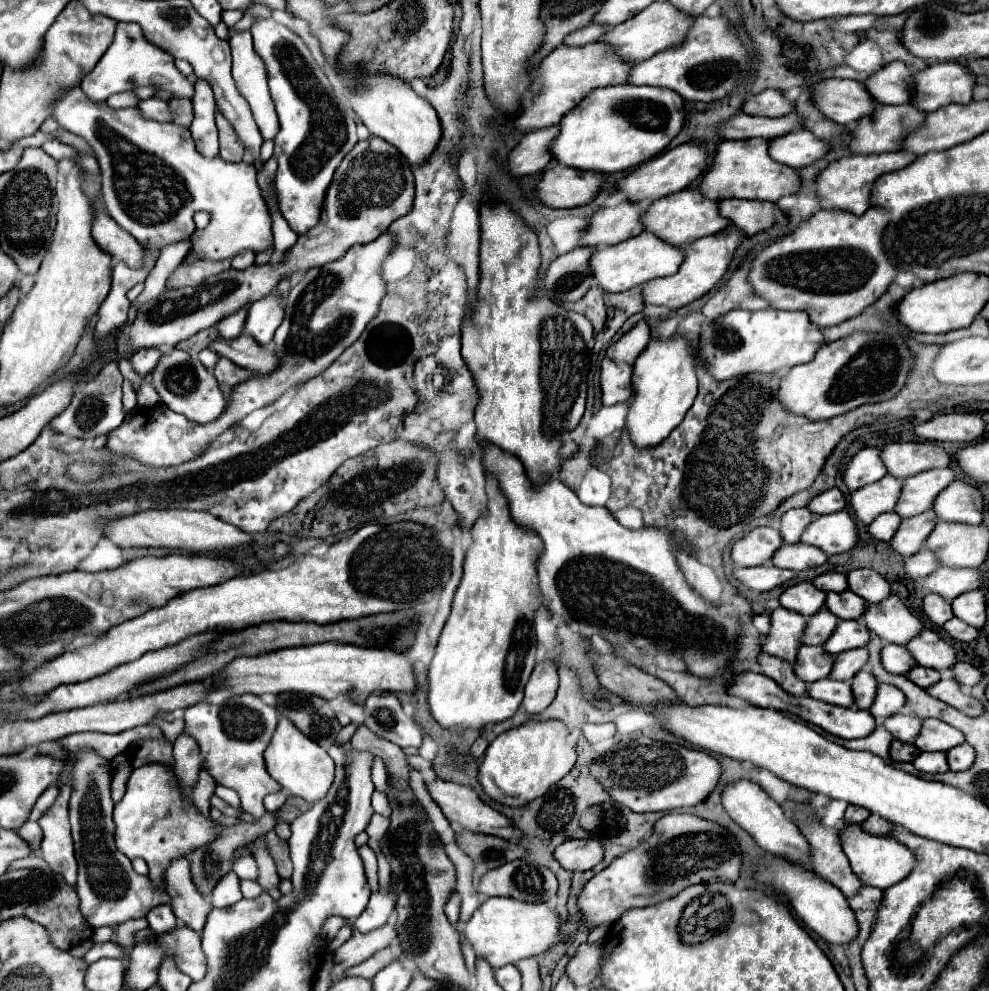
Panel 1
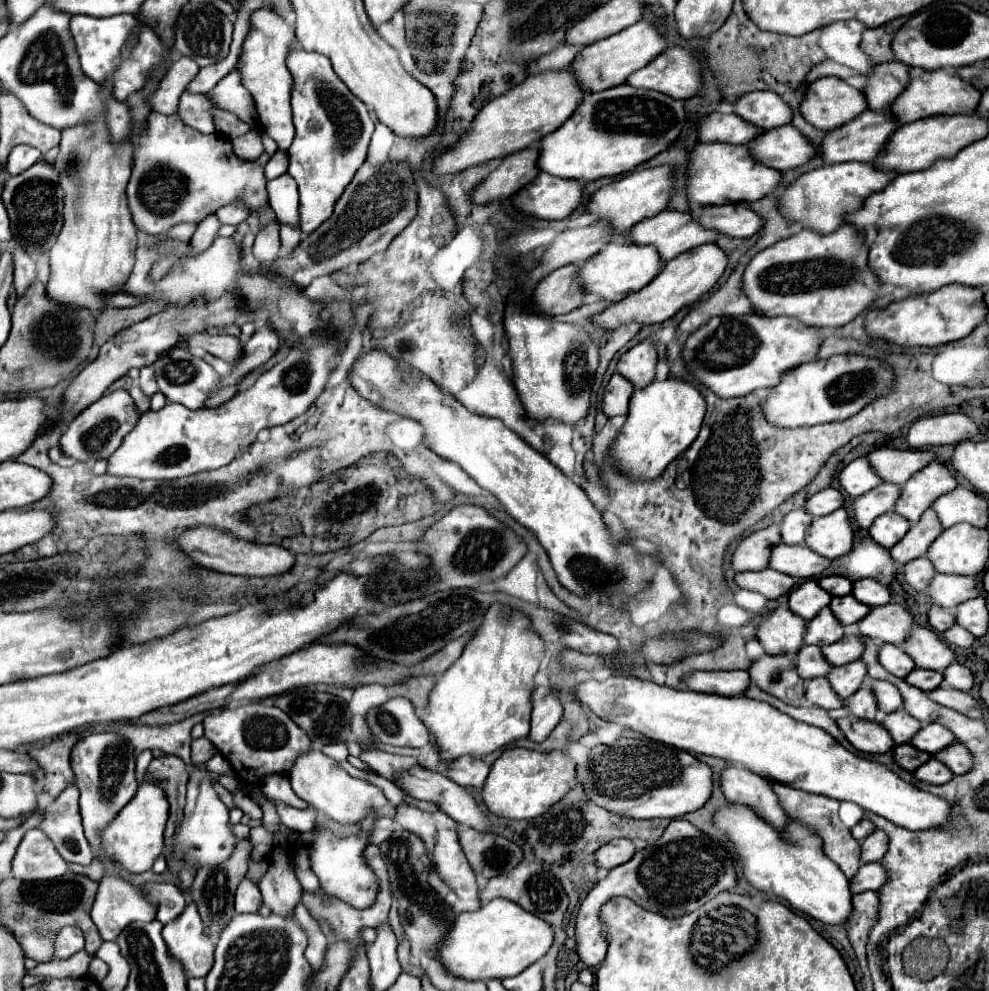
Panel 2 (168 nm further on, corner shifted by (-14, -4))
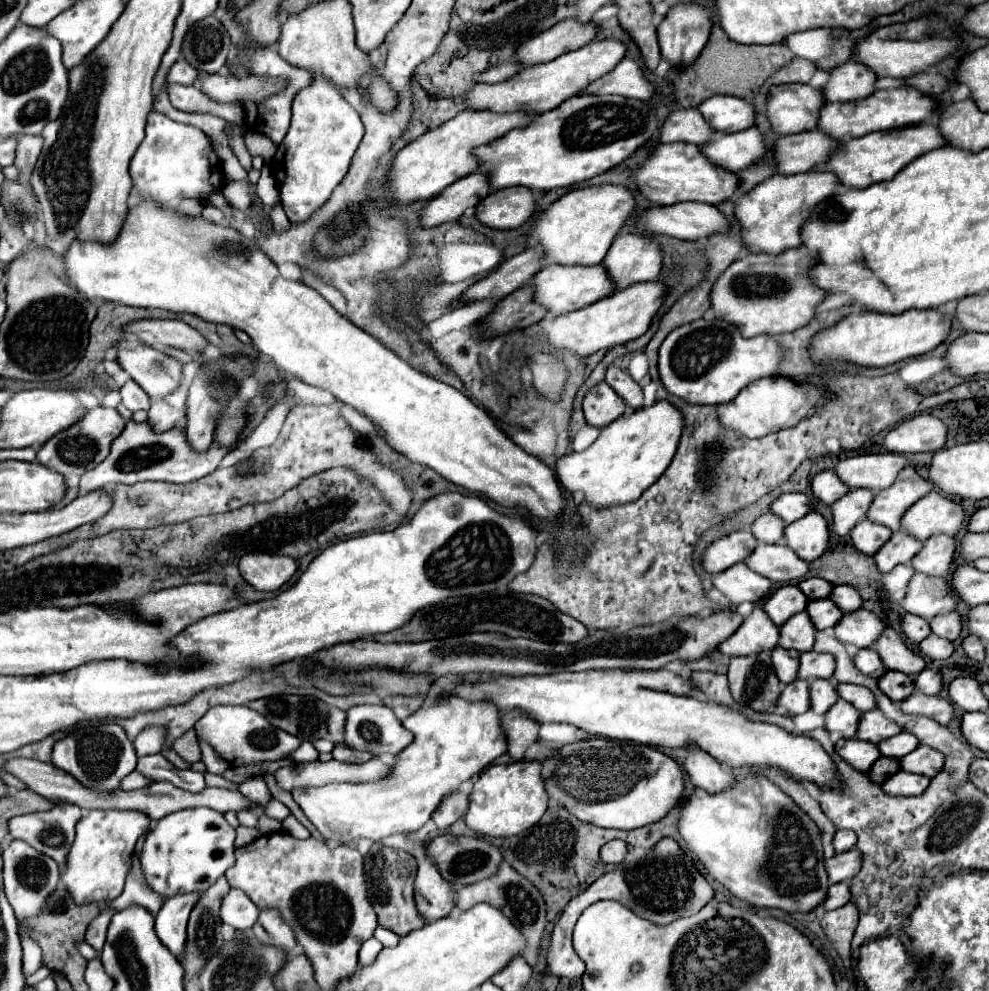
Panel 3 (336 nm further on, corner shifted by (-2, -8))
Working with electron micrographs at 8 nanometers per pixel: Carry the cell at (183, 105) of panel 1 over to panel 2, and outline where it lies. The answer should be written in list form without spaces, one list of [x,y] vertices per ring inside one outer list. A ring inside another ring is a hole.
[[[215,110],[213,120],[215,120],[215,132],[225,136],[225,138],[229,138],[229,140],[233,140],[235,136],[241,136],[241,134],[251,130],[249,124],[241,122],[235,114],[225,112],[225,110]]]

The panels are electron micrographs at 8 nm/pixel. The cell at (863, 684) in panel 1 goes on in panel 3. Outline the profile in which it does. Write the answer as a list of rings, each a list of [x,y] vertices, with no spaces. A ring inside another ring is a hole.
[[[837,700],[835,706],[831,706],[829,712],[825,714],[825,730],[847,740],[855,738],[859,716],[861,712],[851,708],[851,704],[845,704],[845,700]]]

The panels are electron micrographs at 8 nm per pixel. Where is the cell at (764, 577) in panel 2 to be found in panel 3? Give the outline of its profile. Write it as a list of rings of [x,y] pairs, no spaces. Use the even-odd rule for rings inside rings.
[[[743,562],[723,570],[721,574],[713,574],[711,582],[721,594],[729,598],[733,606],[739,606],[745,600],[759,602],[771,592],[771,580],[749,570]]]

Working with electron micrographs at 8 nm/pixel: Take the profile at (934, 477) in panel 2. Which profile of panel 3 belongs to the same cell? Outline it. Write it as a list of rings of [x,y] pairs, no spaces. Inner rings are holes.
[[[907,466],[903,468],[903,472],[899,472],[897,480],[889,488],[875,494],[875,500],[867,510],[867,520],[883,524],[893,532],[897,532],[899,520],[905,514],[905,510],[913,506],[919,498],[929,494],[931,490],[933,484],[929,480],[923,480],[915,472],[915,468]]]

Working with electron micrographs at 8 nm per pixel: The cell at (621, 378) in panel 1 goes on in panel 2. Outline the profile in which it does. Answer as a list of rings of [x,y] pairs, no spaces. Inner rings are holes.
[[[615,372],[605,388],[605,398],[603,398],[603,412],[611,418],[617,414],[627,414],[629,412],[629,398],[633,394],[633,384]]]

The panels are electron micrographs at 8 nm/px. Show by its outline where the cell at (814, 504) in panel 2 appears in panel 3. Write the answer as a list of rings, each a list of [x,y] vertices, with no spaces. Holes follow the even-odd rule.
[[[793,492],[793,494],[781,494],[773,504],[771,512],[783,518],[787,524],[803,518],[805,514],[811,512],[811,500],[805,494]]]

